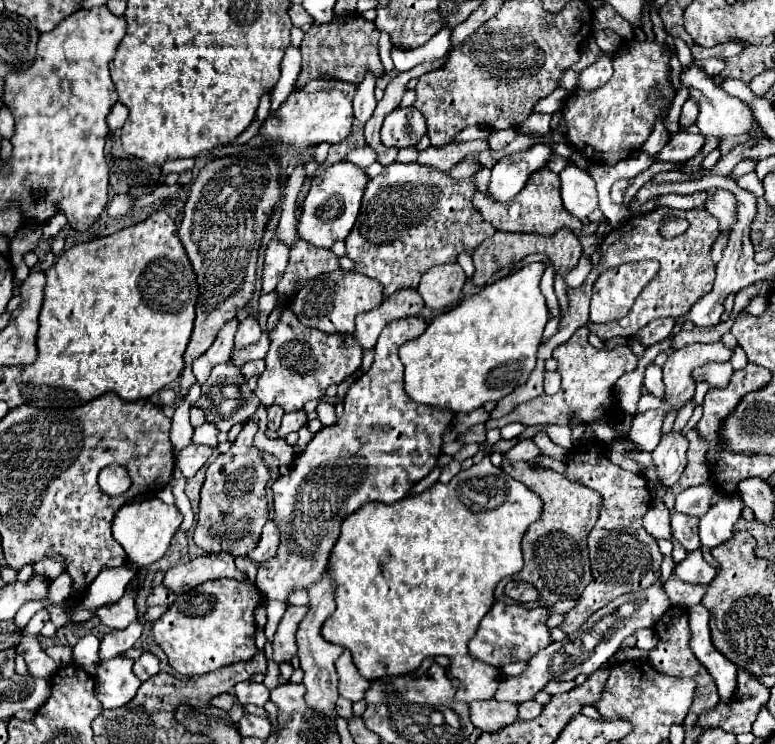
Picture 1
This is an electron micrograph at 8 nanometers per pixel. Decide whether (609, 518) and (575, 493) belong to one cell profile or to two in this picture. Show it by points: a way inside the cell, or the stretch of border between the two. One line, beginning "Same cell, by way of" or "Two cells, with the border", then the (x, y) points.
Two cells, with the border (582, 593), (593, 578), (587, 539), (598, 519), (600, 508), (603, 504), (603, 496), (596, 492), (596, 490), (588, 488)

